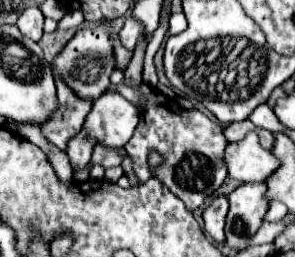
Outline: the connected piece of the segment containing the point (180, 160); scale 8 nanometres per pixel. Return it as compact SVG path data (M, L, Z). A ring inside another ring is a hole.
M125 83L115 87L123 97L127 97L131 103L135 103L141 113L143 119L139 121L139 125L135 127L133 137L127 143L127 155L133 161L133 173L137 175L139 183L145 183L149 177L159 175L159 179L163 181L163 185L167 185L185 205L189 211L195 211L197 207L201 207L205 203L205 199L215 193L225 177L227 177L227 165L223 159L223 151L229 145L227 137L223 135L223 127L219 123L213 123L207 115L203 115L197 109L181 109L177 101L171 101L169 97L165 99L165 95L157 89L149 89L149 85L141 85L141 93L149 99L149 105L143 107L139 105L137 93L133 89L129 89ZM149 151L161 151L161 155L165 157L165 163L159 169L149 169L147 165L147 157Z

